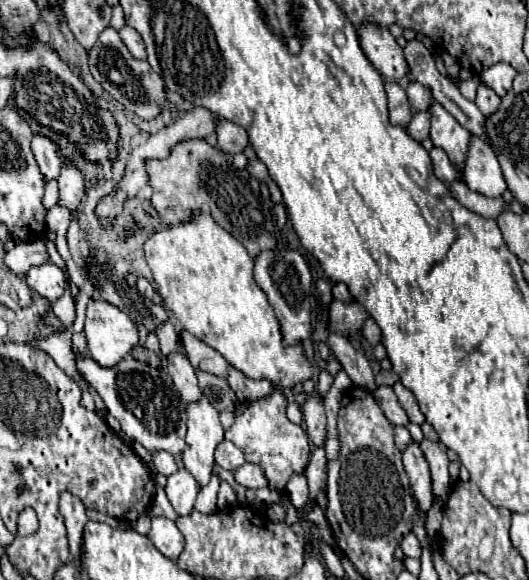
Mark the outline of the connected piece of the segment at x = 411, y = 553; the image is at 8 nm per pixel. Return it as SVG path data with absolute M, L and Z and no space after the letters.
M410 532L410 534L402 540L400 548L402 548L402 552L404 552L406 558L420 558L420 554L422 554L422 544L420 544L420 540L416 538L414 532Z

